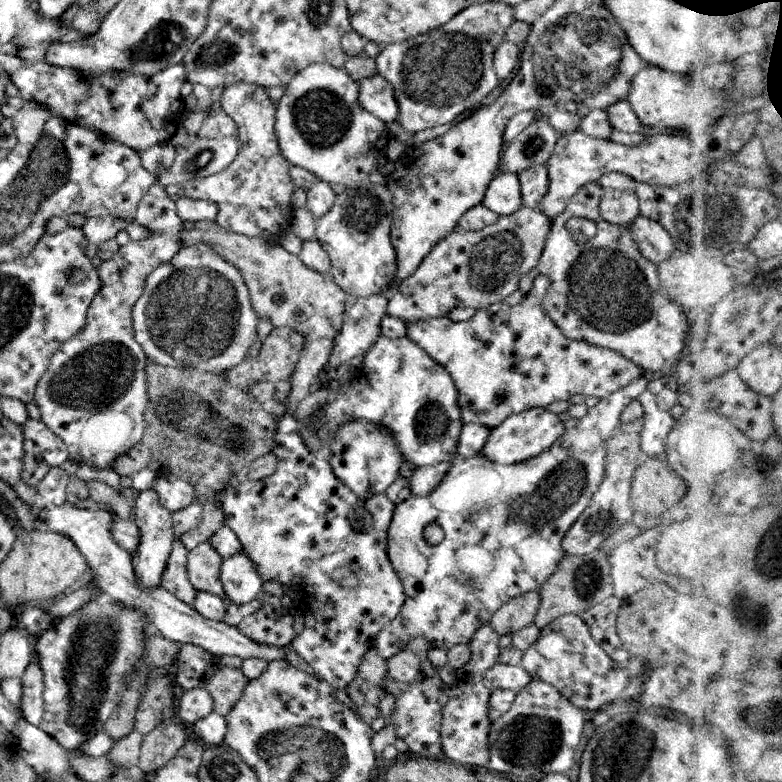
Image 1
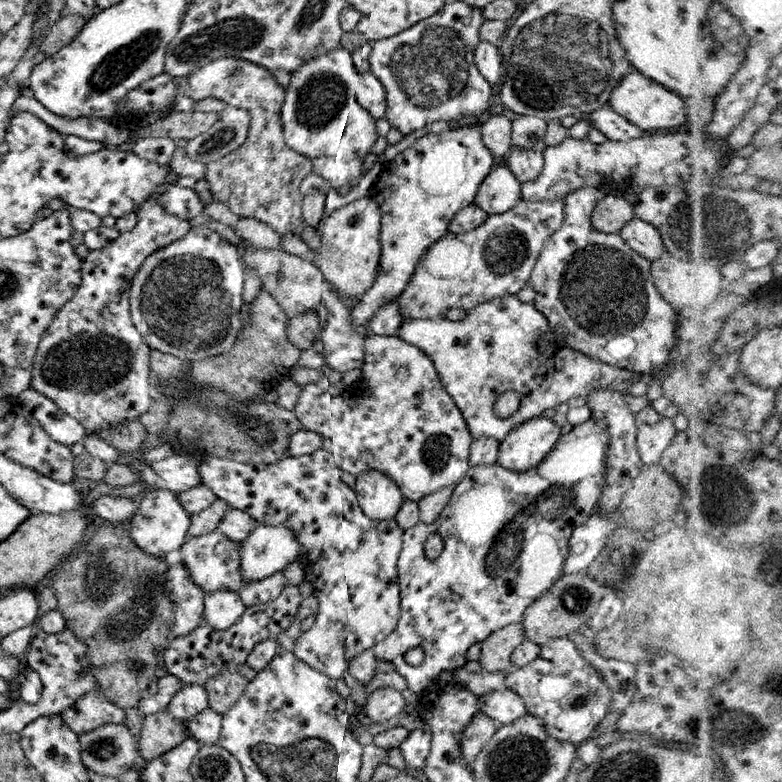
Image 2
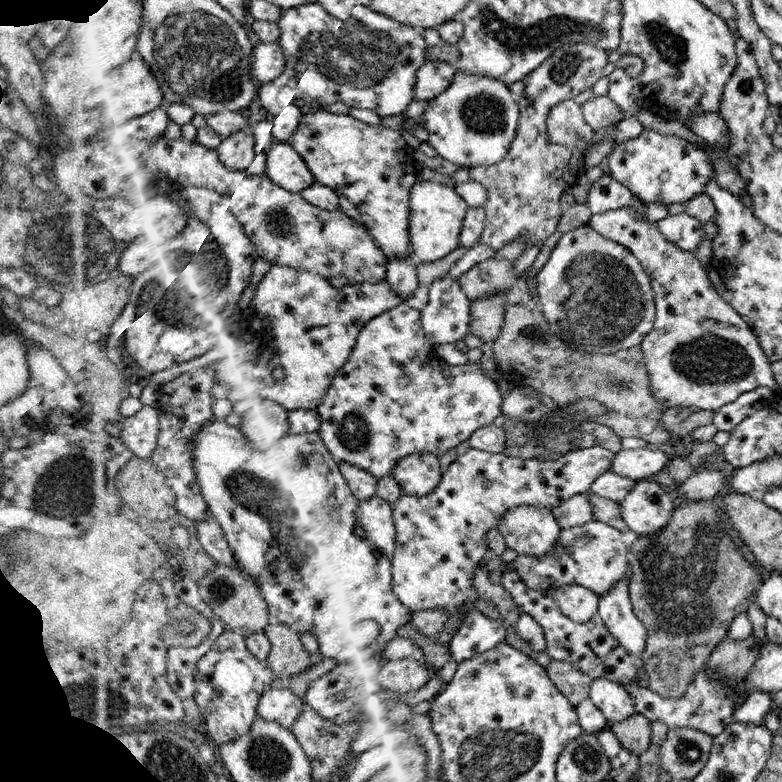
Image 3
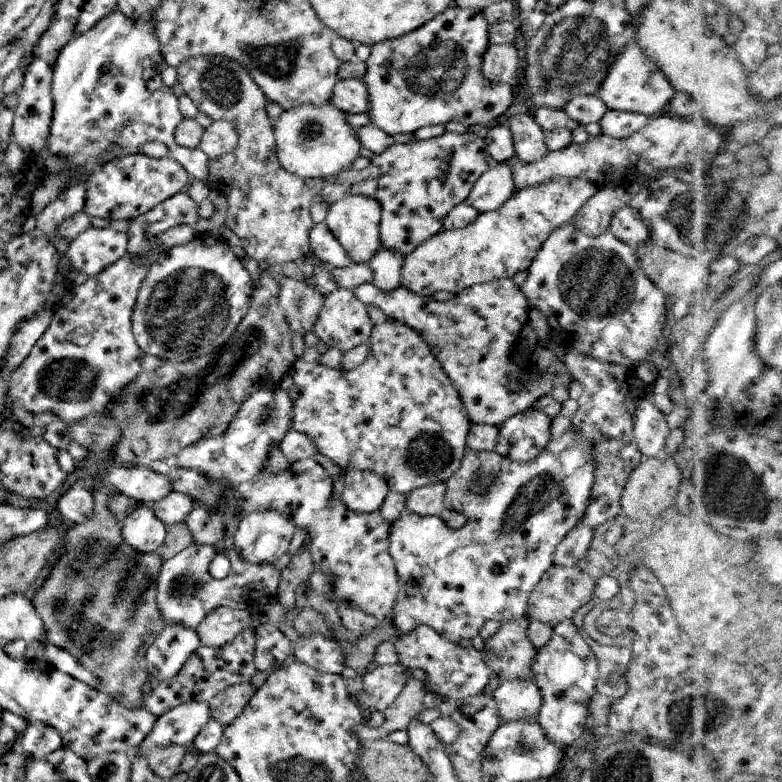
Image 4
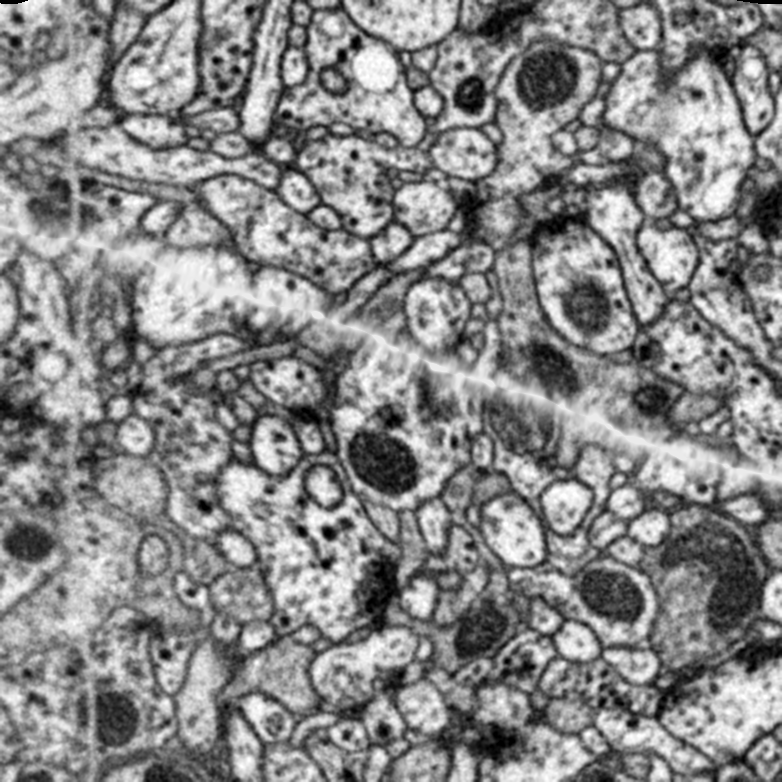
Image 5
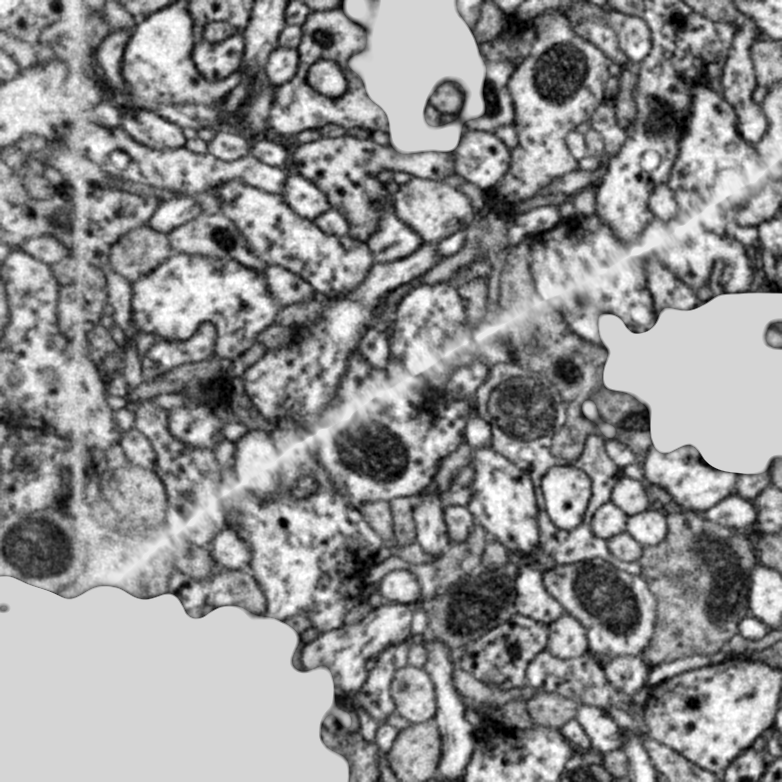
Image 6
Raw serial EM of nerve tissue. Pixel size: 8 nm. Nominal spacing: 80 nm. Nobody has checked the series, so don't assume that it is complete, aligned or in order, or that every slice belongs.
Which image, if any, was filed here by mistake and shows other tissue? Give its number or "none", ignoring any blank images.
none

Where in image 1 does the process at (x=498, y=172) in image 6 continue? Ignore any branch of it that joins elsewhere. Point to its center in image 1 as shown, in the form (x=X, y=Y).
(x=319, y=127)

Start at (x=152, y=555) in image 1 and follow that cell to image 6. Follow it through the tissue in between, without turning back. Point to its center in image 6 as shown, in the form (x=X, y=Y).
(x=648, y=528)

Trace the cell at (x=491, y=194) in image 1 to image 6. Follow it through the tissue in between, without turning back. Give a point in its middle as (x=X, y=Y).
(x=306, y=197)

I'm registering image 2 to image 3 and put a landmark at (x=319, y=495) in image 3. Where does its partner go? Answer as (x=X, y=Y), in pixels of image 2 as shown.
(x=468, y=524)

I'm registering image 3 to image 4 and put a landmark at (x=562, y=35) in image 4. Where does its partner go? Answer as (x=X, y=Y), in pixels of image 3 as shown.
(x=206, y=35)

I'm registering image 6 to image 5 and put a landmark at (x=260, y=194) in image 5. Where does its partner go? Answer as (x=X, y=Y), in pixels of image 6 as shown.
(x=258, y=196)

